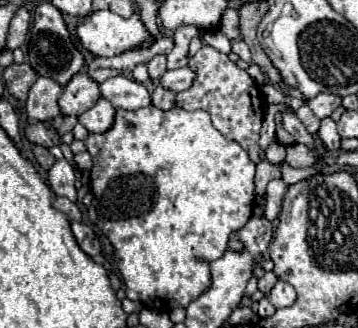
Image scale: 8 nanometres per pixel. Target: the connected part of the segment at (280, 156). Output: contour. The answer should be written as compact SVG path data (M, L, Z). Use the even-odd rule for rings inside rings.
M272 142L272 144L268 146L268 150L266 150L266 158L268 158L268 162L272 162L272 164L280 164L280 162L284 160L284 156L286 156L286 150L284 150L284 146L278 144L278 142Z

